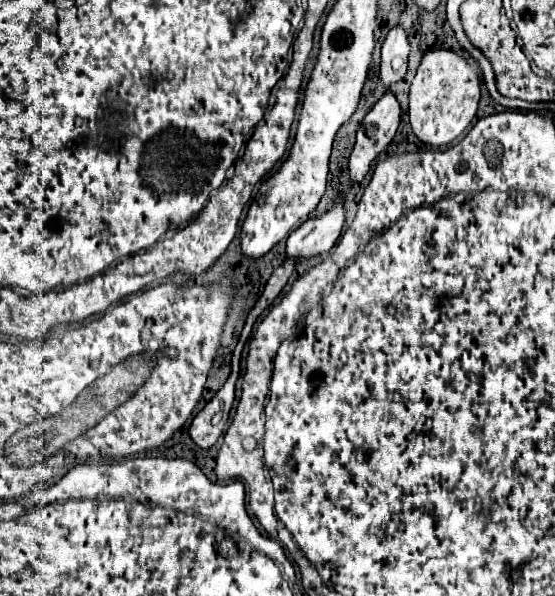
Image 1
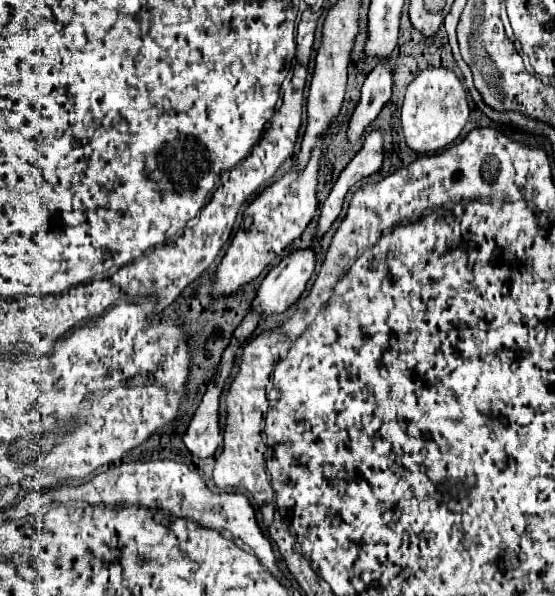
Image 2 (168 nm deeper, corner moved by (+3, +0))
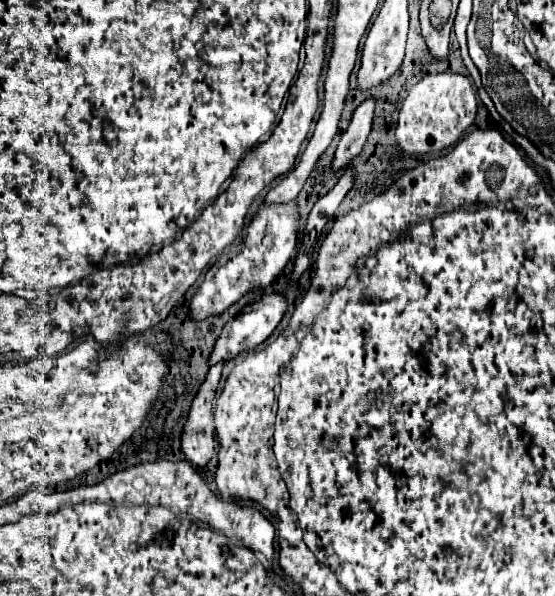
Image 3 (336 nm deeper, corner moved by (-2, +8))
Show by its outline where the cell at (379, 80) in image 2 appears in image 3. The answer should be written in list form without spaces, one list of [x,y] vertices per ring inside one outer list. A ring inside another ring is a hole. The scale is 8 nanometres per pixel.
[[[366,97],[366,101],[362,101],[360,107],[354,111],[352,121],[336,149],[336,159],[334,159],[336,171],[350,165],[350,161],[362,151],[362,145],[366,143],[368,133],[372,129],[374,109],[376,109],[376,97]]]

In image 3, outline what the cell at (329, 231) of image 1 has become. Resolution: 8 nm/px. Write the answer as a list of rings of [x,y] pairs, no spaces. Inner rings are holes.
[[[270,293],[262,297],[260,309],[252,313],[240,313],[234,319],[230,319],[220,339],[216,341],[210,365],[218,363],[220,359],[230,359],[238,355],[242,349],[252,349],[260,345],[278,327],[286,309],[288,309],[286,295]]]

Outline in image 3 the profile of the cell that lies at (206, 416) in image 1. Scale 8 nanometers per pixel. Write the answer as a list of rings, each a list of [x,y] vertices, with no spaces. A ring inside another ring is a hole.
[[[224,361],[210,367],[206,381],[202,383],[182,431],[182,451],[186,459],[194,467],[204,467],[212,455],[216,453],[218,441],[214,437],[214,417],[212,417],[212,401],[216,395],[216,387],[220,381],[220,373],[224,369]]]

